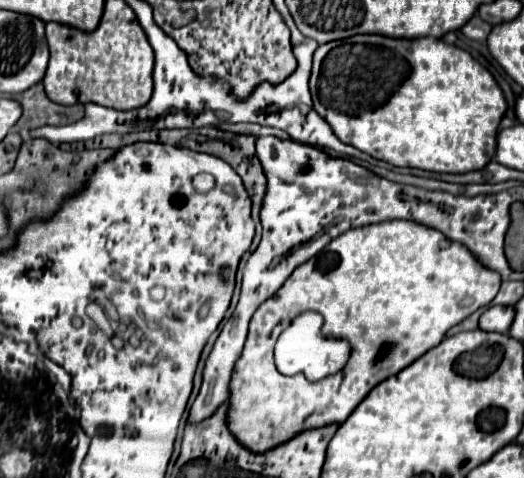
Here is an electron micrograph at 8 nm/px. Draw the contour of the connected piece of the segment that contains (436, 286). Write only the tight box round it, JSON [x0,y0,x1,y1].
[227,220,501,452]

